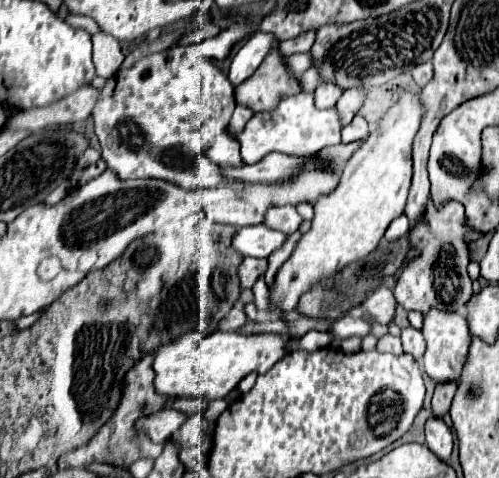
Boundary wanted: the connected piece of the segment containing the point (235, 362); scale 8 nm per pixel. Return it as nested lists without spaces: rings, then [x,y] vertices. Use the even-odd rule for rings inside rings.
[[[198,331],[184,333],[176,339],[172,339],[166,345],[160,345],[154,355],[152,369],[156,373],[154,377],[154,389],[160,395],[166,397],[206,397],[208,401],[212,399],[222,399],[226,393],[230,393],[248,373],[266,373],[280,357],[284,357],[284,337],[276,333],[258,333],[258,335],[246,335],[242,331],[214,331],[206,337],[200,337]]]

